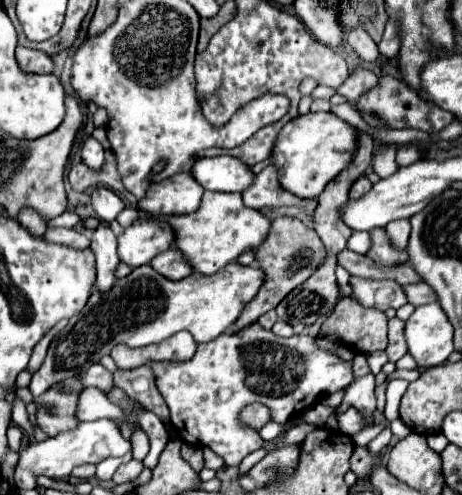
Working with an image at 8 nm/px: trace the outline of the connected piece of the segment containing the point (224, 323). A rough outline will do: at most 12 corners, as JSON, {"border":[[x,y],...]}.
{"border":[[228,263],[170,281],[132,269],[52,339],[32,395],[118,343],[196,343],[232,327],[264,273]]}

